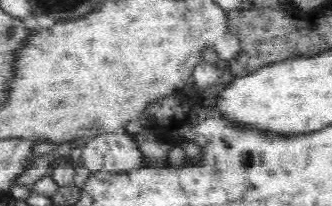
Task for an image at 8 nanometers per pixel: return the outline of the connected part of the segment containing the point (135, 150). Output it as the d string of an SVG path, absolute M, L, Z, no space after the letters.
M123 129L87 139L81 148L83 167L89 171L126 171L142 166L143 155L133 135Z

